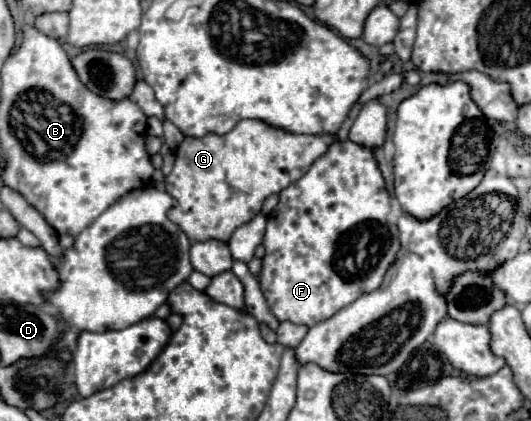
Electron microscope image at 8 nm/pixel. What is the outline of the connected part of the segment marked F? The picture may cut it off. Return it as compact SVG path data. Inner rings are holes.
M352 140L334 142L296 184L280 192L278 208L268 218L262 238L266 254L258 282L272 314L280 322L314 326L352 304L358 296L376 290L400 246L398 228L388 220L388 214L390 194L372 150Z

